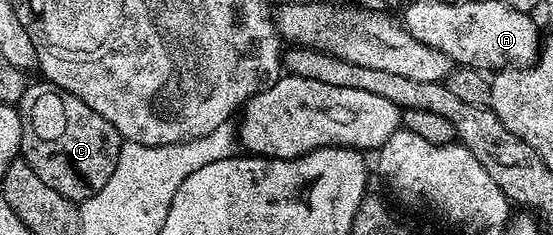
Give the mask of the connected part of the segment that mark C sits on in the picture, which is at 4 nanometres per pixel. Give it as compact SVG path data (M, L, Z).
M45 80L31 81L26 91L22 93L22 99L16 104L20 124L22 125L22 149L21 157L48 184L48 188L56 188L60 196L70 198L75 204L80 204L85 198L91 198L104 184L108 184L108 176L112 176L112 168L116 168L116 160L120 156L120 148L123 139L118 135L118 130L100 112L92 112L84 100L72 96L64 88Z

